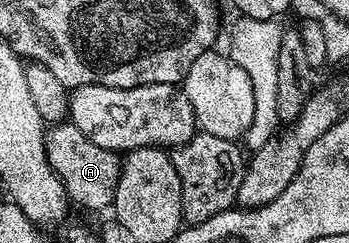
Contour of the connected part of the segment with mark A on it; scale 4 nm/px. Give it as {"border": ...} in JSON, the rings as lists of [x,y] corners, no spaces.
{"border":[[[55,123],[46,130],[45,151],[49,167],[53,167],[65,187],[68,198],[74,204],[76,201],[83,209],[103,209],[114,202],[121,168],[121,157],[115,150],[97,147],[97,143],[85,139],[85,135],[81,135],[75,125]]]}

